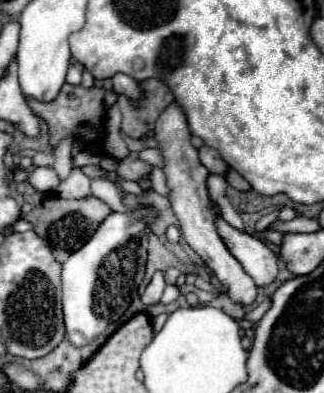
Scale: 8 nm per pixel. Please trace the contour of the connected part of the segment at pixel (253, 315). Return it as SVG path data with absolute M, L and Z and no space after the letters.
M268 297L268 299L264 299L256 309L248 311L248 313L246 313L246 319L248 319L248 321L254 321L254 323L256 323L256 321L260 321L260 319L262 319L262 315L270 309L270 305L272 305L272 301L270 301L270 297Z

